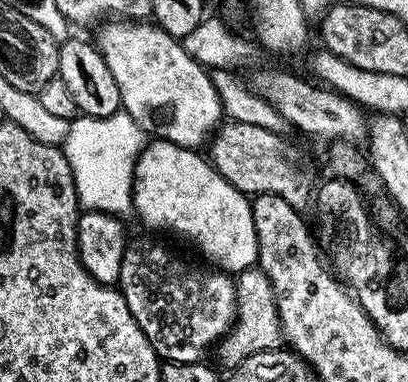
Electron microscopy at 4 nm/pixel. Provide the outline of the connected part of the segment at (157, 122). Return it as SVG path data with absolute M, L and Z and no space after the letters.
M113 22L105 27L97 39L99 53L109 66L109 74L117 81L121 94L121 108L133 118L148 137L168 140L180 144L182 148L198 149L198 144L206 145L209 137L218 129L224 119L222 104L217 90L210 81L211 73L198 64L183 48L180 41L174 40L154 22Z

